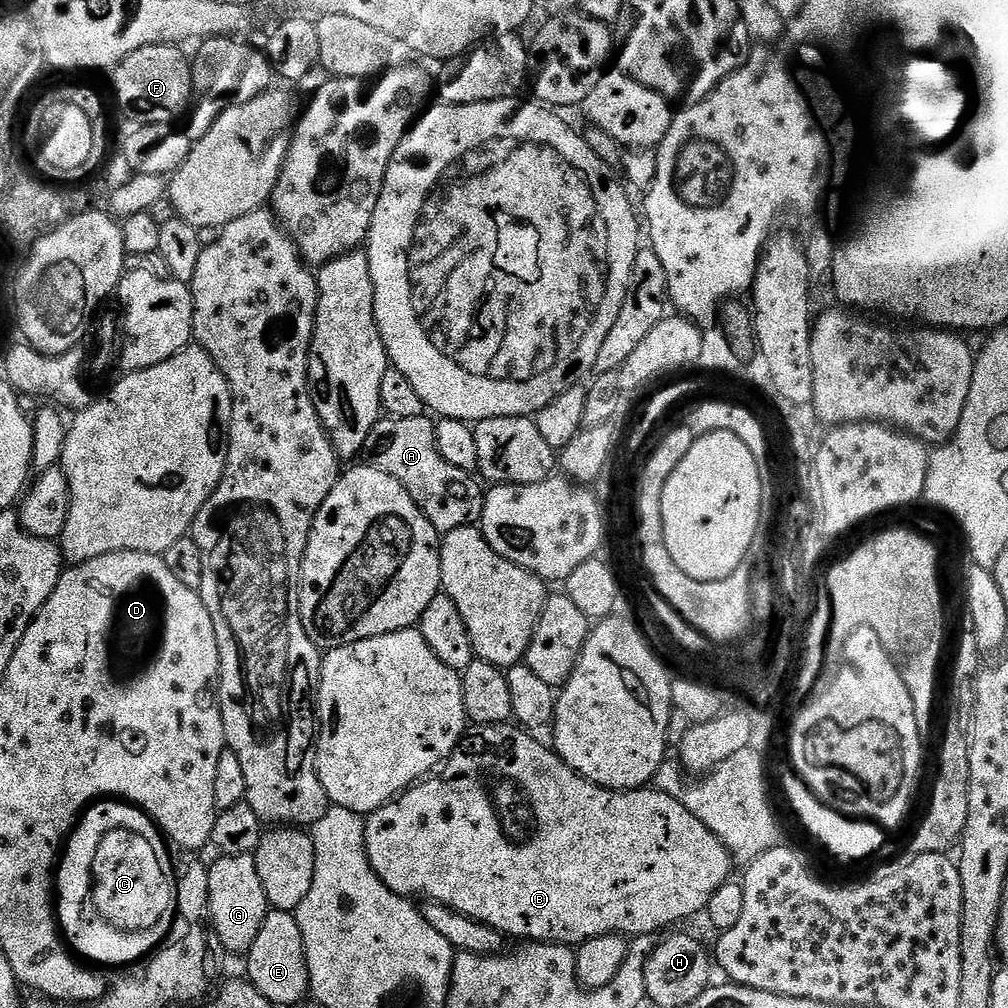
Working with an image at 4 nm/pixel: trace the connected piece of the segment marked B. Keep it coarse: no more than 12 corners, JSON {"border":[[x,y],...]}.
{"border":[[473,727],[367,817],[366,854],[517,941],[652,936],[728,847]]}

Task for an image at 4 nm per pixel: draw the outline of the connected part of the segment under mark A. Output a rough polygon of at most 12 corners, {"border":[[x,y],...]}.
{"border":[[423,415],[377,420],[362,460],[402,482],[443,534],[475,525],[485,489],[438,454]]}

